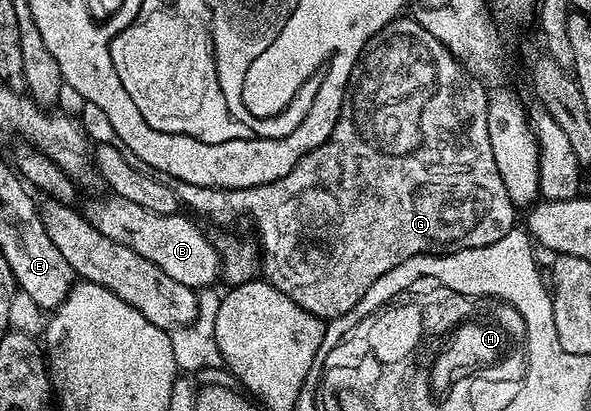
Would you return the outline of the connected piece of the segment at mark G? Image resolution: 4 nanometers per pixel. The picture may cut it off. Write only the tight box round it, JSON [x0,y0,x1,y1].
[177,17,516,321]

